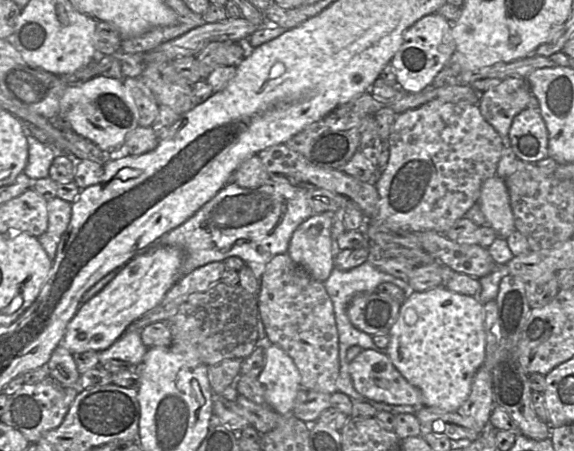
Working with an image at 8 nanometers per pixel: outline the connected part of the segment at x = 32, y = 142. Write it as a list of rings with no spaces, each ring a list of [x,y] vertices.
[[[25,127],[24,133],[28,142],[28,162],[23,170],[32,181],[49,176],[50,166],[57,156],[57,152],[51,145],[41,143],[32,136],[30,130]]]

